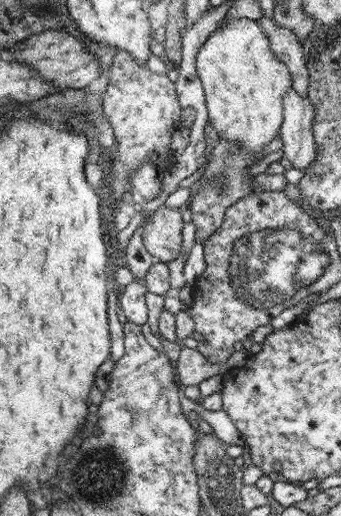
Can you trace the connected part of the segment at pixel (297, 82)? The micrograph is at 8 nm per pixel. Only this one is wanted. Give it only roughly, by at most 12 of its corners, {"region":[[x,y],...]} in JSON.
{"region":[[273,19],[257,23],[271,53],[287,69],[297,97],[307,99],[305,53],[291,29]]}

